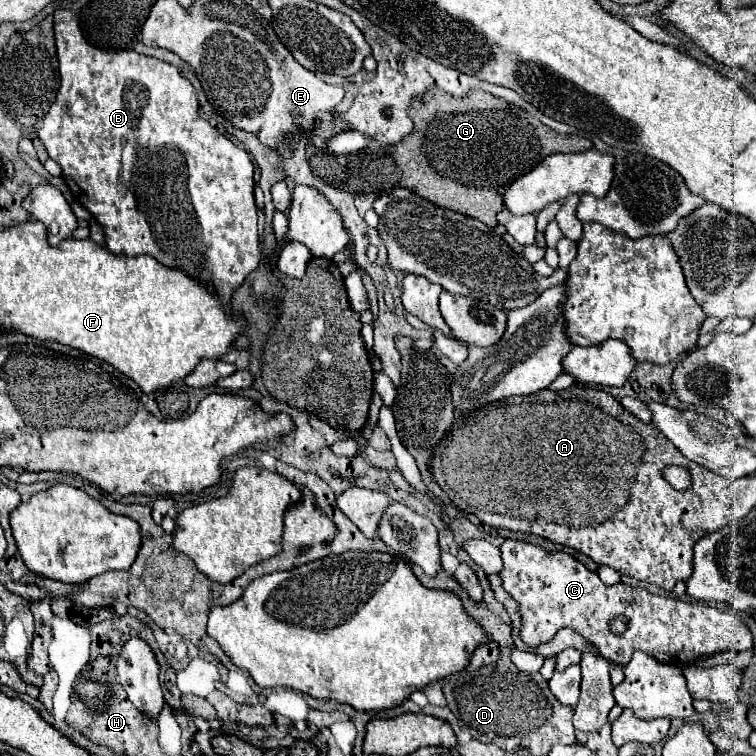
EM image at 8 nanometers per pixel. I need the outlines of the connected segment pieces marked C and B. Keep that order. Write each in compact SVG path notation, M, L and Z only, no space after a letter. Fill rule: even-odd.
M505 540L501 558L503 570L499 576L503 588L521 606L521 640L529 646L549 642L559 628L567 626L593 642L599 652L617 666L627 666L635 650L647 652L657 662L687 666L723 650L741 652L753 648L753 634L735 612L721 612L697 602L651 594L641 586L623 582L607 586L595 572L587 570L567 552L549 554L545 548L527 542ZM617 616L627 620L627 628L621 634L611 632L611 622Z
M57 8L53 12L53 30L55 30L55 46L57 46L61 86L59 86L59 92L57 92L57 100L53 102L53 106L49 108L47 116L41 122L41 128L37 130L37 136L43 142L49 158L61 164L63 178L67 180L67 186L71 188L73 196L103 226L105 246L109 250L113 250L113 254L121 254L121 252L131 254L131 256L149 254L155 260L159 260L163 266L183 270L189 276L213 286L215 292L219 294L219 298L223 302L229 302L233 290L239 288L239 284L245 280L245 276L251 270L255 270L259 260L261 260L259 234L257 234L257 206L255 206L255 200L253 200L253 162L251 162L251 156L243 148L235 146L217 128L213 128L205 118L199 116L197 92L191 86L191 82L185 76L181 76L177 66L161 62L161 60L151 58L151 56L137 54L133 50L119 50L119 52L99 50L97 46L93 46L85 40L77 16L71 10L65 10L65 8Z

